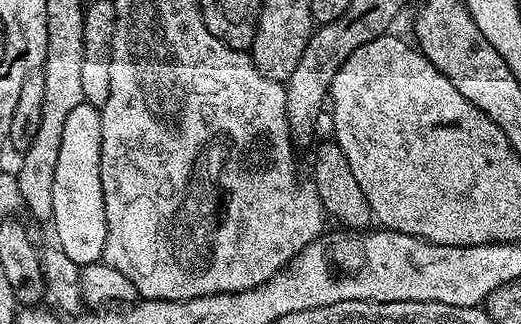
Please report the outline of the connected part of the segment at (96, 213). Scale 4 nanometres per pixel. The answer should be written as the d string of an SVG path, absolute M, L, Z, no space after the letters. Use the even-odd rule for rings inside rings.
M84 101L67 115L63 141L59 144L59 161L55 163L53 217L51 227L57 233L56 245L67 257L83 267L100 262L107 244L107 216L101 183L101 111Z

